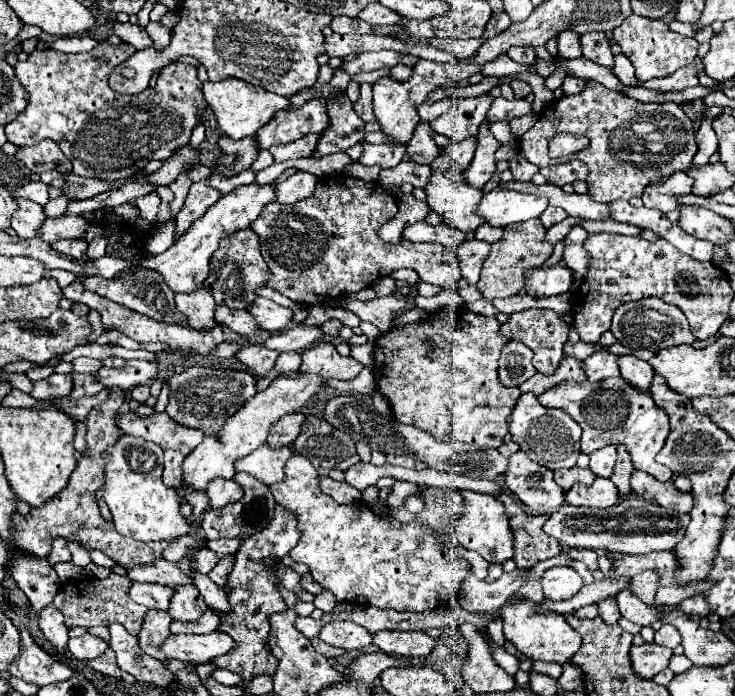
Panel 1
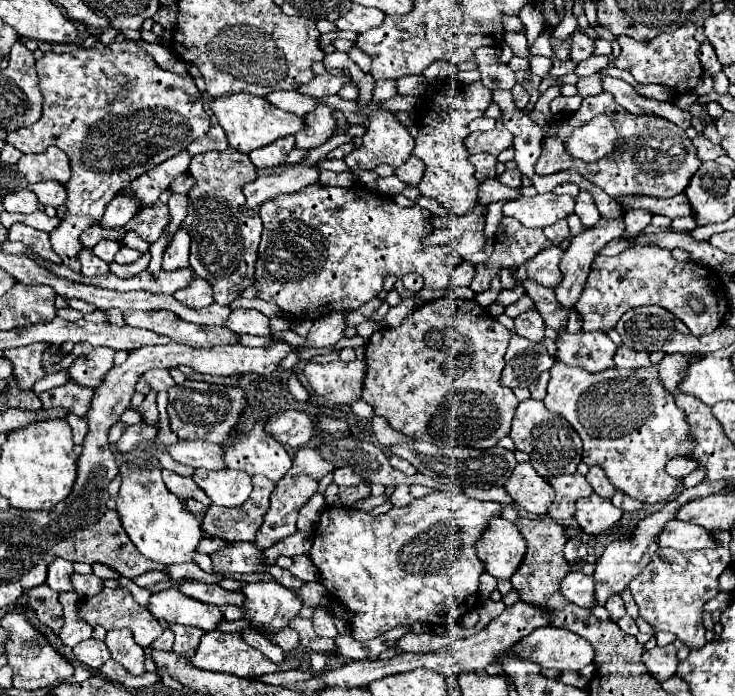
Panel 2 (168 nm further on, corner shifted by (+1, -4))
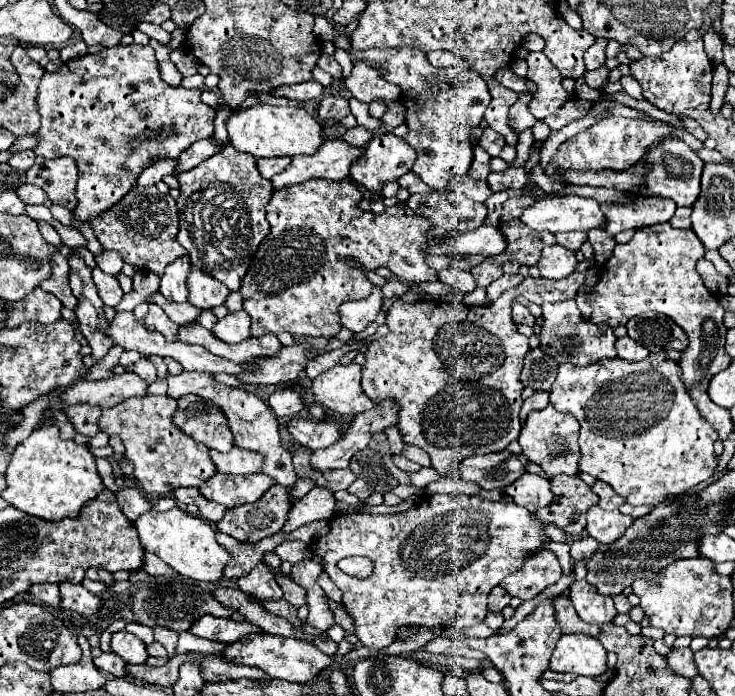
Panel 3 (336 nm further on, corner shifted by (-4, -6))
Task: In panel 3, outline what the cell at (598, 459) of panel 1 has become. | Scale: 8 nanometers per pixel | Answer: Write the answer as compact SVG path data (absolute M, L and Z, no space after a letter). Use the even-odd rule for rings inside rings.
M600 480L594 484L592 490L594 490L594 494L600 496L598 506L604 508L604 510L616 510L616 508L620 508L620 506L626 502L618 492L614 492L608 484L604 484L604 482L600 482Z

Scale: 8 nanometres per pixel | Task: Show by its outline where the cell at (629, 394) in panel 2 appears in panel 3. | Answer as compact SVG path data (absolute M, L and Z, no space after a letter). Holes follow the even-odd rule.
M652 352L642 362L612 358L590 366L560 364L550 404L558 412L574 414L580 422L580 472L610 484L632 506L654 508L668 494L682 494L712 478L718 468L718 456L714 454L716 430L700 416L684 388L680 366L666 352Z

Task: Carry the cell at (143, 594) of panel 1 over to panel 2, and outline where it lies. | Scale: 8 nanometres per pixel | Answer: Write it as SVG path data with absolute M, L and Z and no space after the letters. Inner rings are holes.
M173 588L155 592L149 598L147 608L159 620L165 620L169 624L177 622L177 624L185 624L185 626L197 626L205 632L215 630L215 626L223 620L219 606L199 602Z

